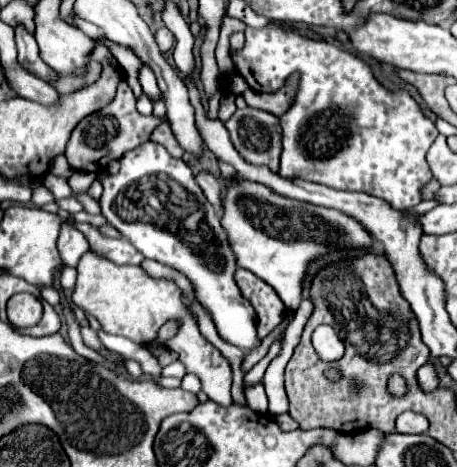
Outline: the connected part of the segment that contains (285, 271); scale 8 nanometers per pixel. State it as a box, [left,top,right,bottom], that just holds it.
[221,180,373,310]

